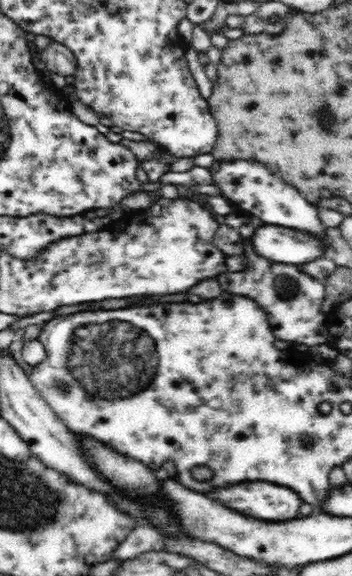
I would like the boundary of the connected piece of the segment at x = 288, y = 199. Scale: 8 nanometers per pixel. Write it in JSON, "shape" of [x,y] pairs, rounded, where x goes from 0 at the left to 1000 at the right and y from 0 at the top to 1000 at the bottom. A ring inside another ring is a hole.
{"shape":[[[611,280],[594,293],[614,316],[608,321],[625,325],[628,340],[648,351],[682,354],[676,361],[705,365],[753,389],[858,399],[926,418],[929,394],[909,382],[903,356],[869,347],[844,326],[821,323],[753,285],[727,280]]]}

